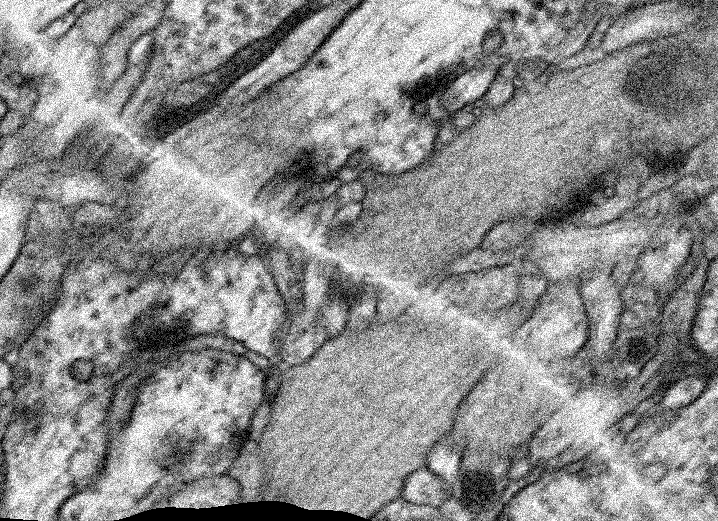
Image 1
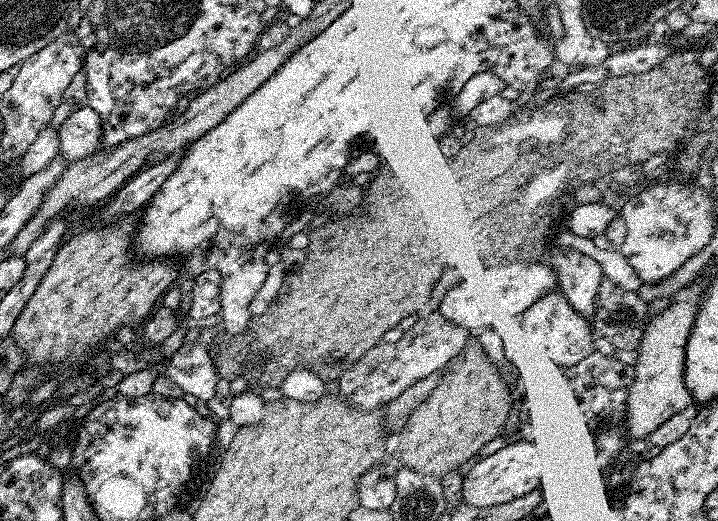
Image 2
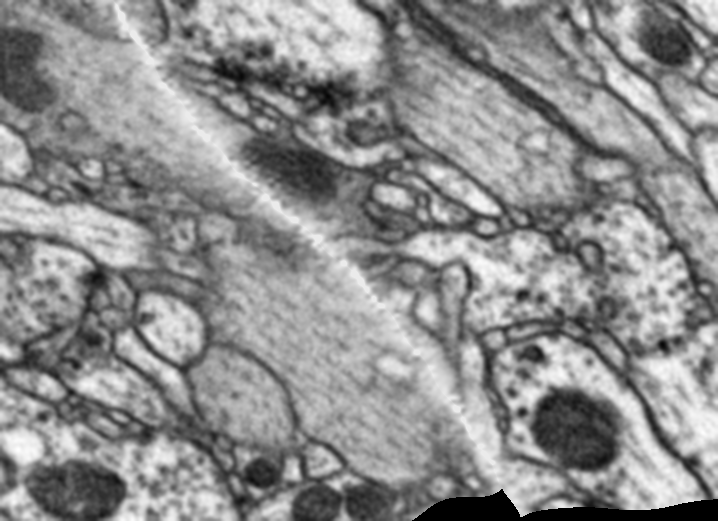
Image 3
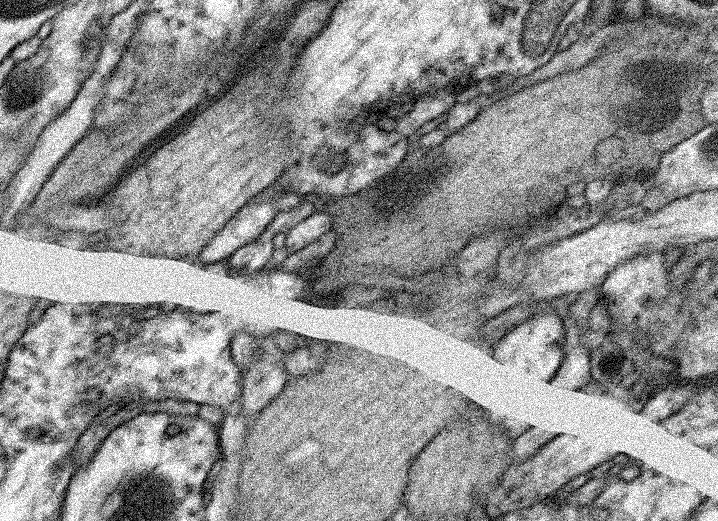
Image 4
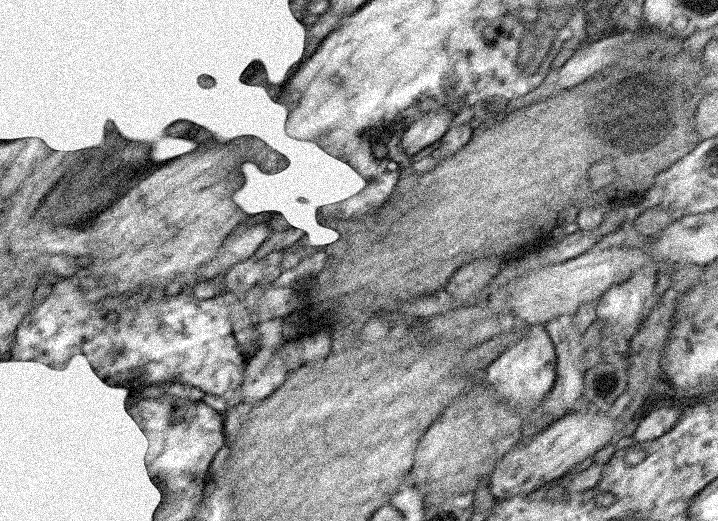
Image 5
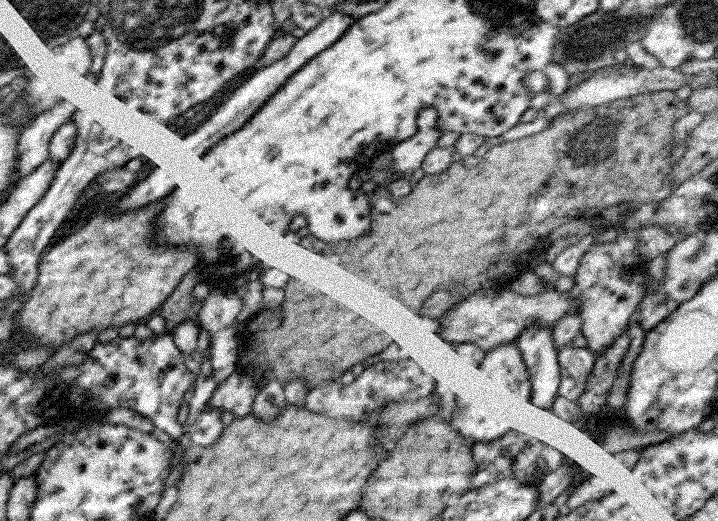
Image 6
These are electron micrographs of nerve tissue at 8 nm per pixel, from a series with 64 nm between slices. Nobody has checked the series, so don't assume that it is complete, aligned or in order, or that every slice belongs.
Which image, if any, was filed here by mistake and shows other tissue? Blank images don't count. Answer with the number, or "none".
none

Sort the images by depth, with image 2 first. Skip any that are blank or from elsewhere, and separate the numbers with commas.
2, 6, 1, 5, 4, 3

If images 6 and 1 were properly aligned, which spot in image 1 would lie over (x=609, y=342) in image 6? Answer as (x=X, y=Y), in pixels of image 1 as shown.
(x=672, y=272)

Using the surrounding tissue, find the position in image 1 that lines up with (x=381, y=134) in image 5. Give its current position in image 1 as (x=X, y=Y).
(x=423, y=89)

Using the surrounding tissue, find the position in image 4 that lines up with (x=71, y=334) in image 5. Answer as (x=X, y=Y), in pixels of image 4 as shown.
(x=65, y=356)

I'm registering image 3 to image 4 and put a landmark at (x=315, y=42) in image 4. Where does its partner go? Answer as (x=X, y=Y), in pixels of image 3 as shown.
(x=372, y=13)

